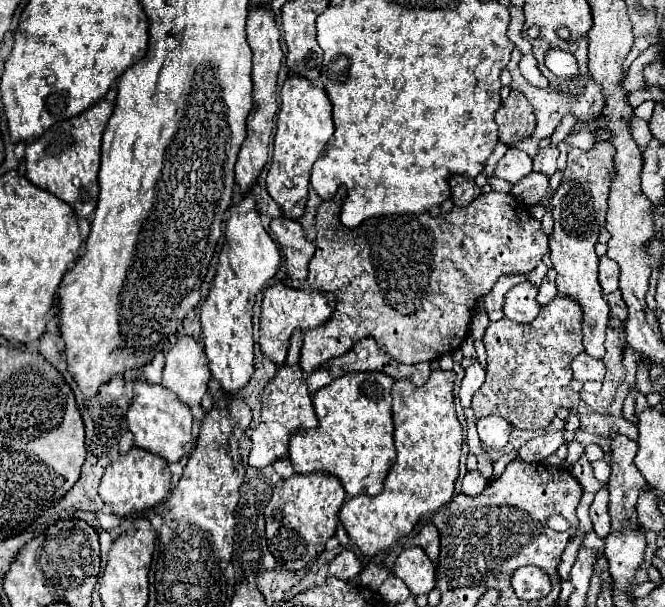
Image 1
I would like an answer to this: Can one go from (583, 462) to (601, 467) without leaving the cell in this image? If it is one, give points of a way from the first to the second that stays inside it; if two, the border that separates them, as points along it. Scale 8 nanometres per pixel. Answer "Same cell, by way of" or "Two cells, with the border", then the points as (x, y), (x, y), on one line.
Two cells, with the border (592, 464), (595, 479), (597, 479), (599, 483), (603, 483), (603, 485), (606, 486)

